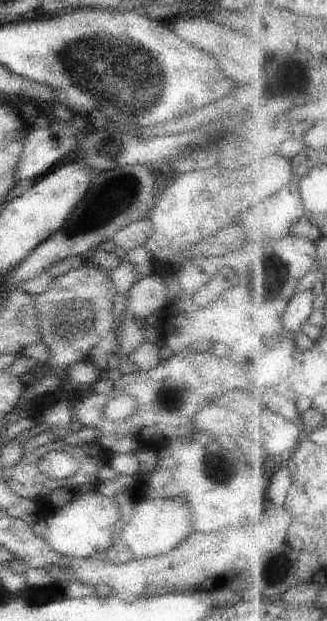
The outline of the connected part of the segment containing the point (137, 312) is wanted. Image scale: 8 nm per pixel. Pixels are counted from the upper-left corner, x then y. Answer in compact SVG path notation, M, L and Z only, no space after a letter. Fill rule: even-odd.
M151 273L141 276L129 293L127 311L135 318L145 320L149 315L159 312L168 304L167 282L162 275Z

